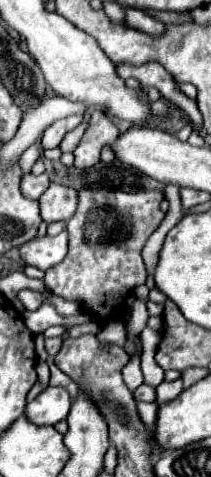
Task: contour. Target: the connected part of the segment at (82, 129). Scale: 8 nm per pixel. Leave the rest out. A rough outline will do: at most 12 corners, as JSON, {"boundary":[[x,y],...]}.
{"boundary":[[90,121],[66,133],[60,143],[62,153],[72,153],[82,141]]}

